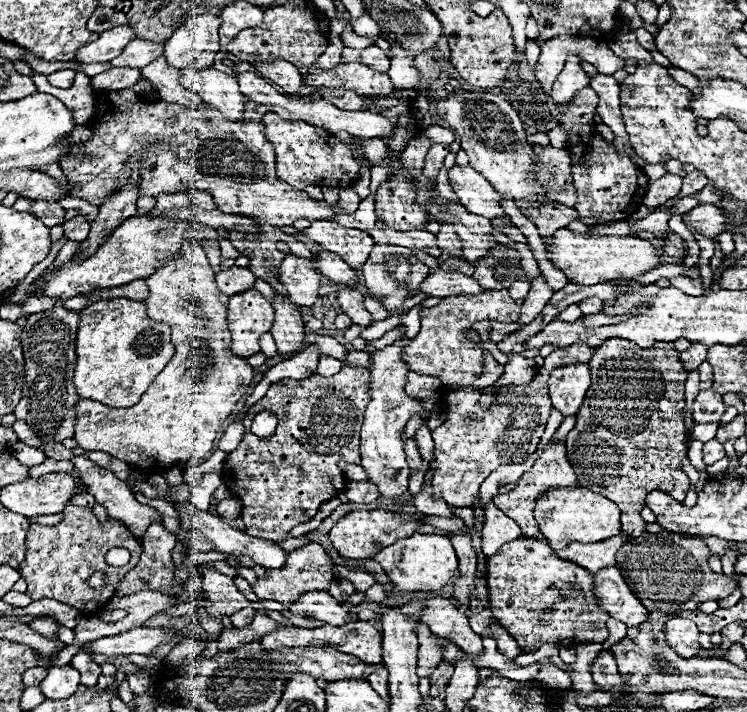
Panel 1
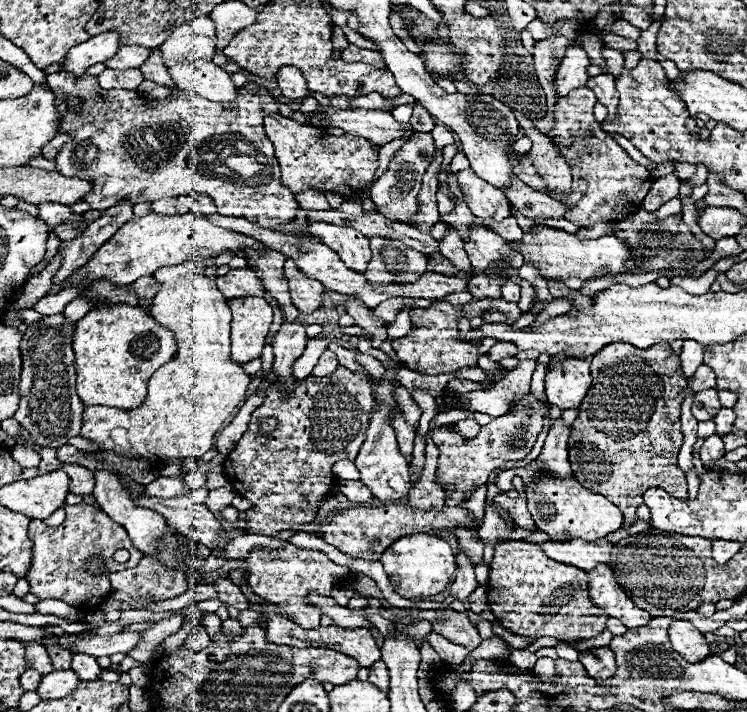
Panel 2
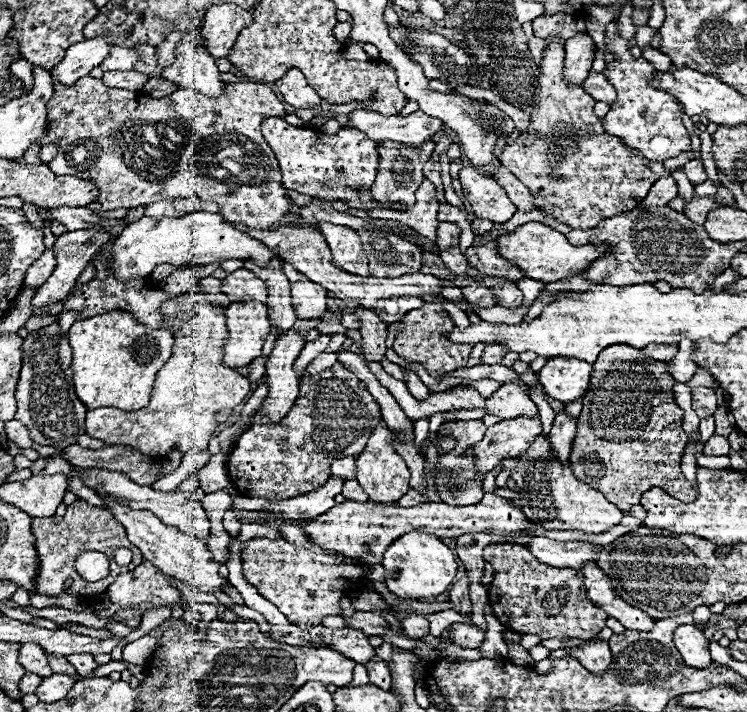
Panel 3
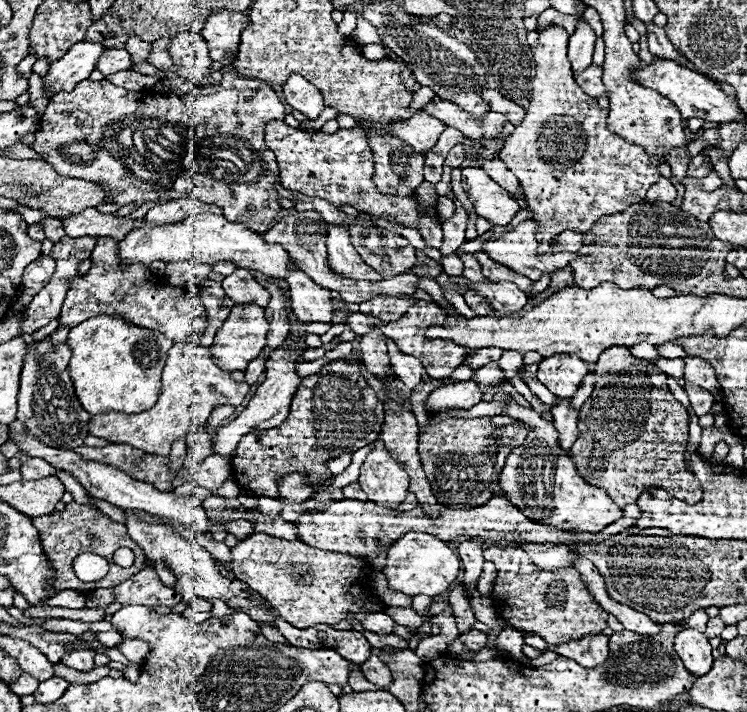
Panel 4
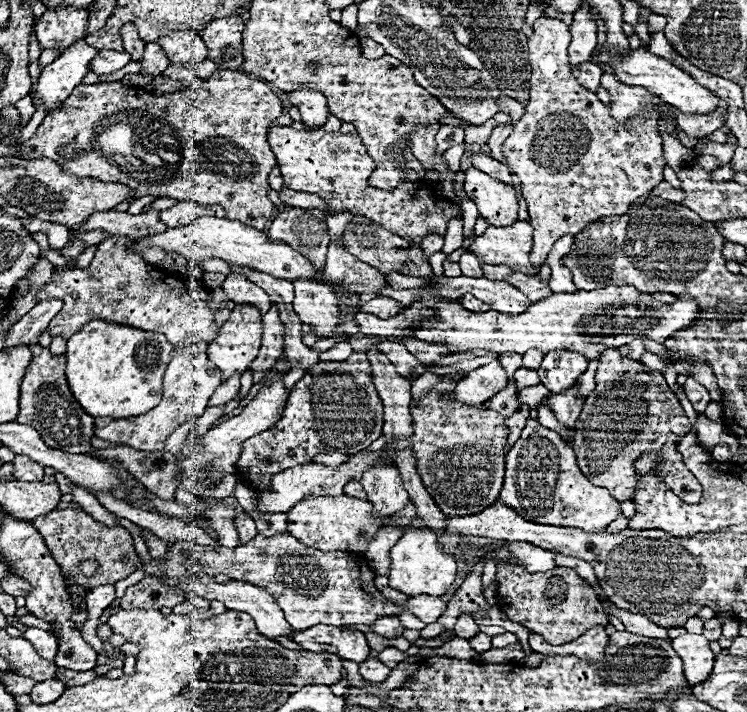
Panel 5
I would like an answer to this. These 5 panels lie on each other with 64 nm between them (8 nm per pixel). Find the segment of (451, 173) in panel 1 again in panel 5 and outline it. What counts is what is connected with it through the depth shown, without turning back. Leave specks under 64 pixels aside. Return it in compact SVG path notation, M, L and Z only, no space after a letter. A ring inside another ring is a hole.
M468 168L464 190L470 200L476 202L480 216L492 226L510 226L518 220L516 190L504 182L492 180L488 174Z

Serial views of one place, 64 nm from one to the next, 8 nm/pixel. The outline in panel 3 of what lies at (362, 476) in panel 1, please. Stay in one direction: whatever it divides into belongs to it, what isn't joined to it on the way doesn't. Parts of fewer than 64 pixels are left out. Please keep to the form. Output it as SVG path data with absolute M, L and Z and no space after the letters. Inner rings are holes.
M342 458L342 460L332 462L332 474L334 476L344 476L344 478L354 478L356 476L354 458Z

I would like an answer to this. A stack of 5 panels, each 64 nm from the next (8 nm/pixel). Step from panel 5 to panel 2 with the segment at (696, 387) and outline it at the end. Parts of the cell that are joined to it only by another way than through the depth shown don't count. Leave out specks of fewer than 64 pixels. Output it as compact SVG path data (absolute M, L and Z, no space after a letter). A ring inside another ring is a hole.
M708 388L702 392L696 392L694 402L692 402L692 412L694 418L698 422L706 422L706 420L714 420L714 416L720 412L720 398L718 398L718 390Z

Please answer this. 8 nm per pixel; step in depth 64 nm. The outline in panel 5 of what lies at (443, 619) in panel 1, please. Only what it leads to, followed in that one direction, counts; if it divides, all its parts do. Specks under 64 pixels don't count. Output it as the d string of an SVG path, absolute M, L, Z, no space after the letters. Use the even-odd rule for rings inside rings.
M480 632L480 634L476 634L474 638L470 638L468 640L470 642L470 646L480 654L480 652L484 652L484 650L488 650L488 648L492 648L490 646L490 636L488 634L484 634L484 632Z

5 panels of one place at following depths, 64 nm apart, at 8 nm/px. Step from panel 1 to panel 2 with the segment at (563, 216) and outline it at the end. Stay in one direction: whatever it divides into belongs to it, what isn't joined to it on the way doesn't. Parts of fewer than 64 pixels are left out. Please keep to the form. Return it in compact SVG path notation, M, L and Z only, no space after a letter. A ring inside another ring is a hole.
M518 180L512 184L512 190L508 190L506 196L514 208L518 208L524 216L528 216L532 220L536 220L536 218L562 220L566 216L566 206L562 202L550 198L544 192L536 192Z

